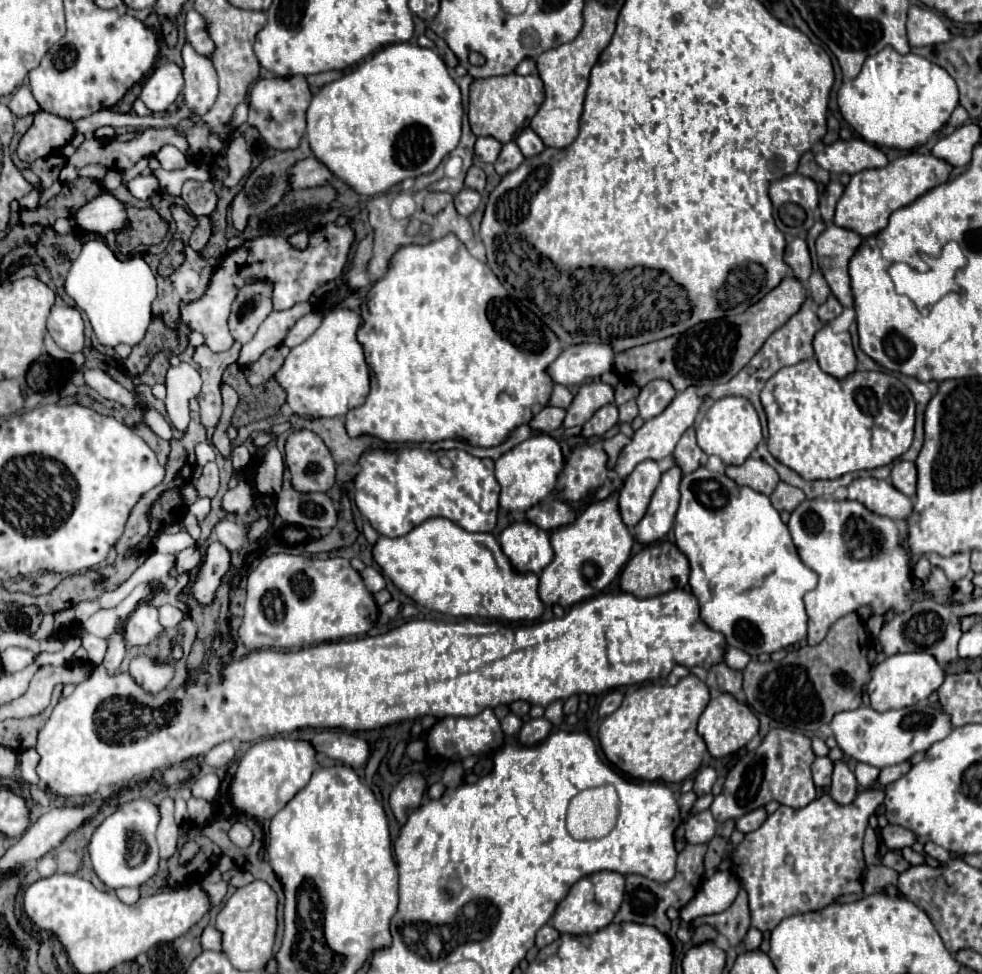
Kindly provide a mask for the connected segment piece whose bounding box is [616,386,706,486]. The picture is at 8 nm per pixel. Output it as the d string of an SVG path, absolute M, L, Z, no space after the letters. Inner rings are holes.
M688 386L686 390L682 390L682 392L676 394L676 398L670 402L670 406L668 406L662 414L658 414L658 416L650 418L648 422L644 422L644 426L634 434L632 442L622 450L622 454L620 454L620 458L618 458L618 464L616 464L616 470L618 470L616 486L620 486L620 484L624 482L624 478L634 470L634 466L636 466L638 462L648 460L648 458L658 462L658 460L670 456L670 454L674 452L678 440L682 438L682 434L684 434L690 426L694 426L694 420L696 420L696 416L698 416L698 410L702 408L704 402L706 402L706 398L698 392L698 386Z

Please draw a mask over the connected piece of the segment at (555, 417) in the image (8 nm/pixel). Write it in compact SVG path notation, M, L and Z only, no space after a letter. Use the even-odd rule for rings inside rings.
M546 406L540 414L536 414L530 422L530 426L536 430L536 432L552 432L556 428L562 426L564 422L564 416L566 416L566 410L564 408L556 408L556 406Z

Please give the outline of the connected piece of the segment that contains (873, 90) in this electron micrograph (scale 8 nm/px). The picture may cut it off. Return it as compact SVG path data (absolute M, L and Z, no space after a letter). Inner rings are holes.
M886 46L878 54L866 58L862 72L854 80L842 84L838 106L850 128L866 142L912 150L940 134L942 126L958 106L958 86L938 64L916 54L902 56L894 48Z

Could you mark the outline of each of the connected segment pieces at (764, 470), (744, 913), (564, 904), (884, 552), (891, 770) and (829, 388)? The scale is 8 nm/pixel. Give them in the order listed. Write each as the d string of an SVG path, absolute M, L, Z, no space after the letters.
M748 458L740 466L728 466L726 476L732 478L736 484L754 488L766 496L770 496L772 490L776 488L776 484L780 482L778 472L760 458Z
M742 888L736 896L736 900L732 902L730 908L726 908L720 914L712 914L704 918L706 924L714 926L720 934L724 934L732 946L738 946L742 942L742 938L746 936L748 928L750 928L750 908L748 908L748 894Z
M596 872L588 878L582 878L576 882L568 896L558 904L550 924L560 934L594 934L596 930L608 926L614 918L614 914L620 908L624 896L624 876L618 872Z
M814 498L814 500L804 500L790 516L788 522L790 535L800 560L818 574L818 586L810 590L804 596L804 606L808 612L808 644L816 646L824 640L826 630L842 616L858 610L860 606L870 606L872 614L882 616L886 612L894 614L904 614L912 606L910 592L920 592L922 600L934 600L938 604L954 604L952 594L954 594L954 582L950 582L938 566L932 566L930 576L916 586L914 582L914 568L910 564L910 552L900 544L898 528L894 520L878 516L870 512L864 504L854 502L854 500L824 500L824 498Z
M902 762L902 764L896 764L896 766L888 766L888 768L882 768L882 772L880 772L880 778L878 778L878 782L880 784L890 784L890 782L894 782L894 780L898 780L898 778L902 778L908 770L910 770L910 762Z
M810 358L778 370L764 386L762 406L768 416L770 454L798 472L804 480L832 480L848 472L874 470L900 458L914 438L914 398L910 390L894 376L884 372L854 372L854 392L844 392L842 382L820 370L818 360Z

